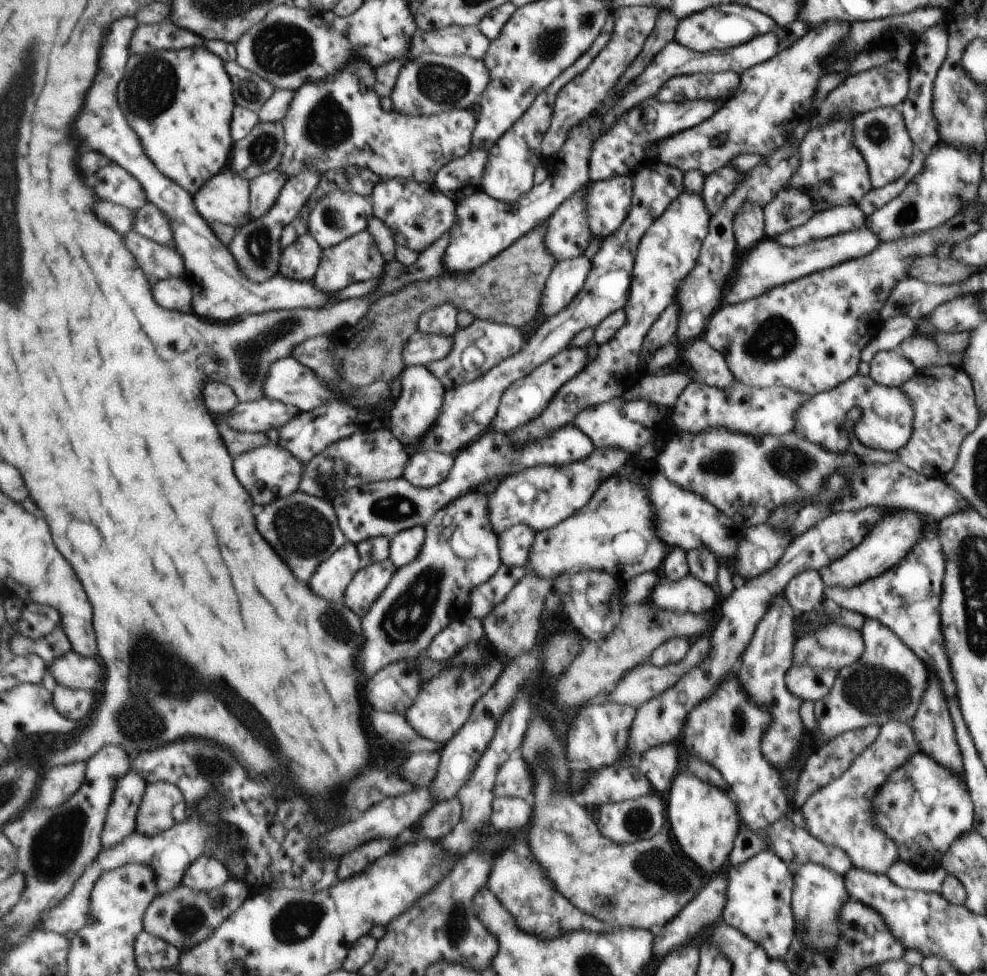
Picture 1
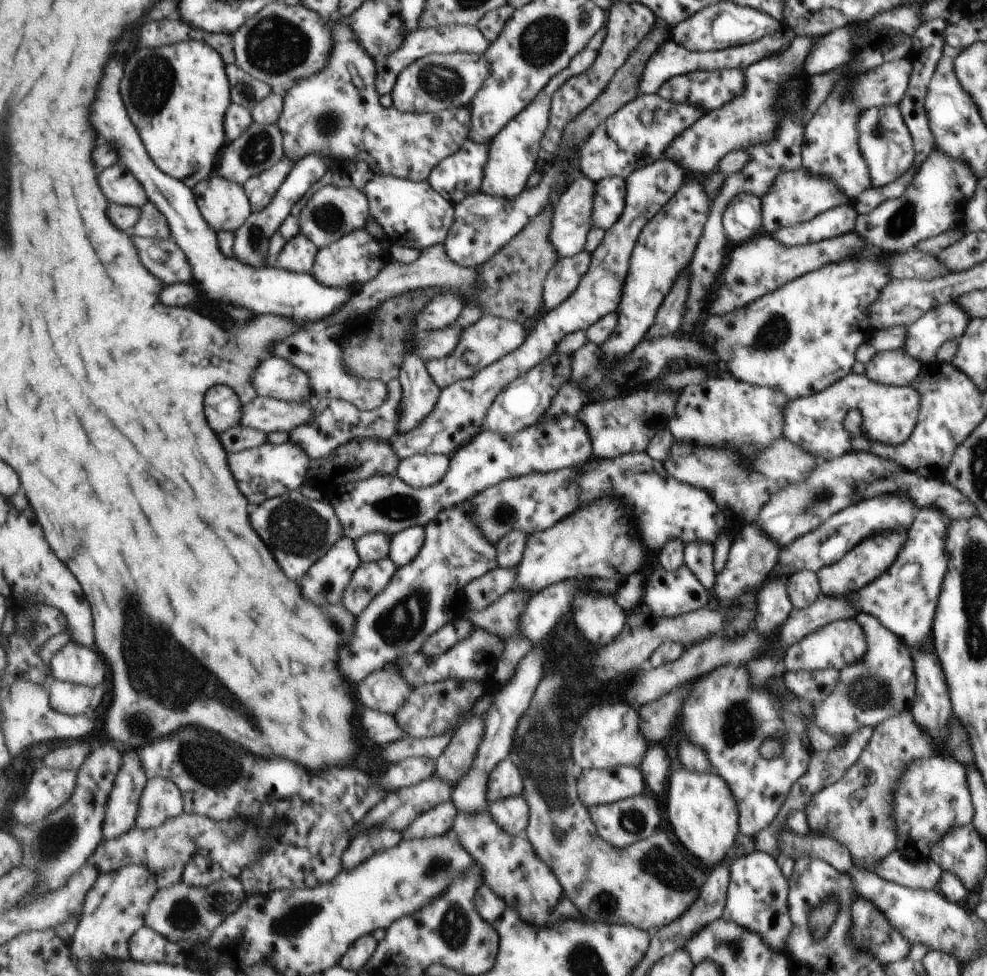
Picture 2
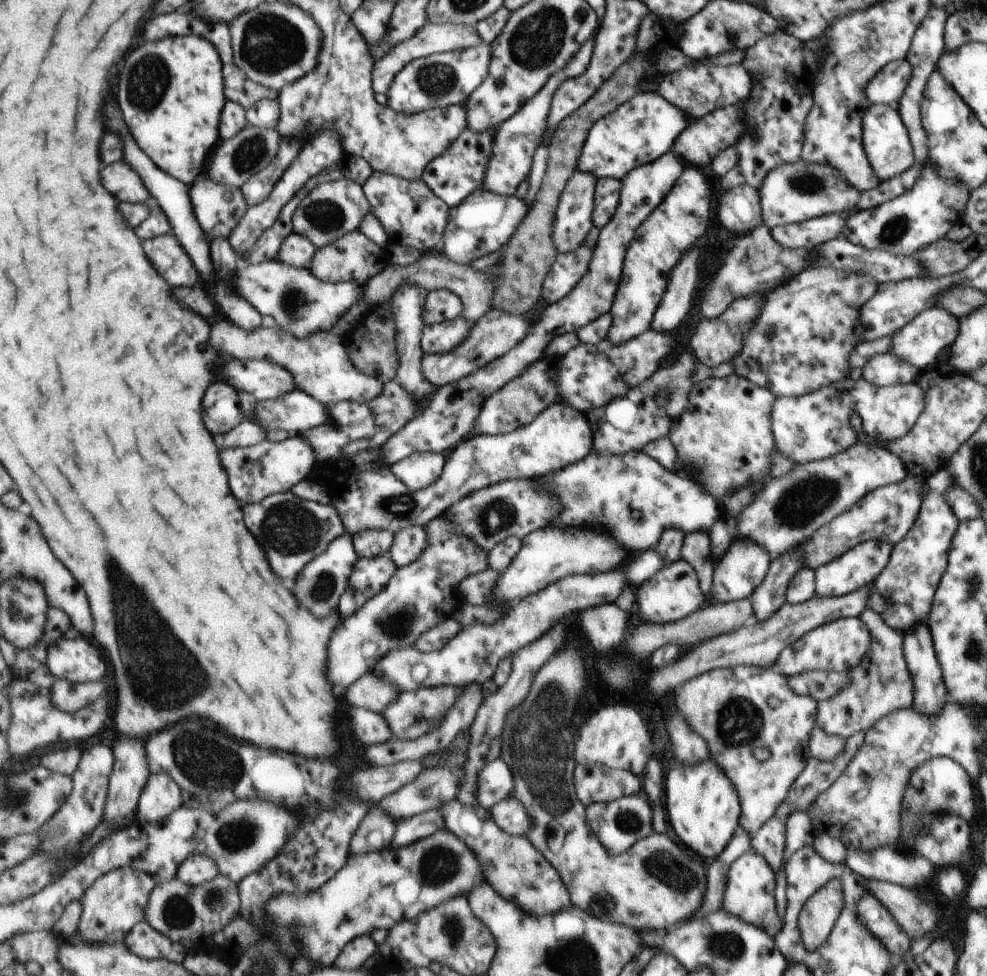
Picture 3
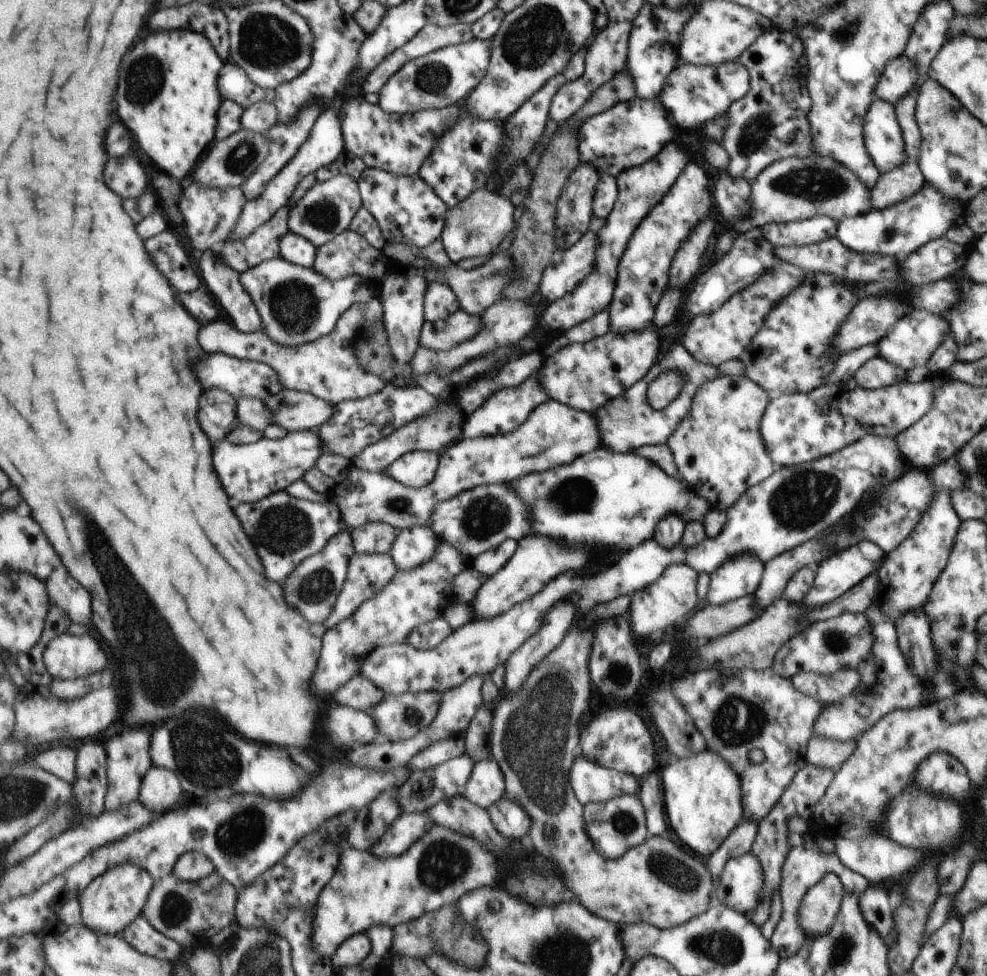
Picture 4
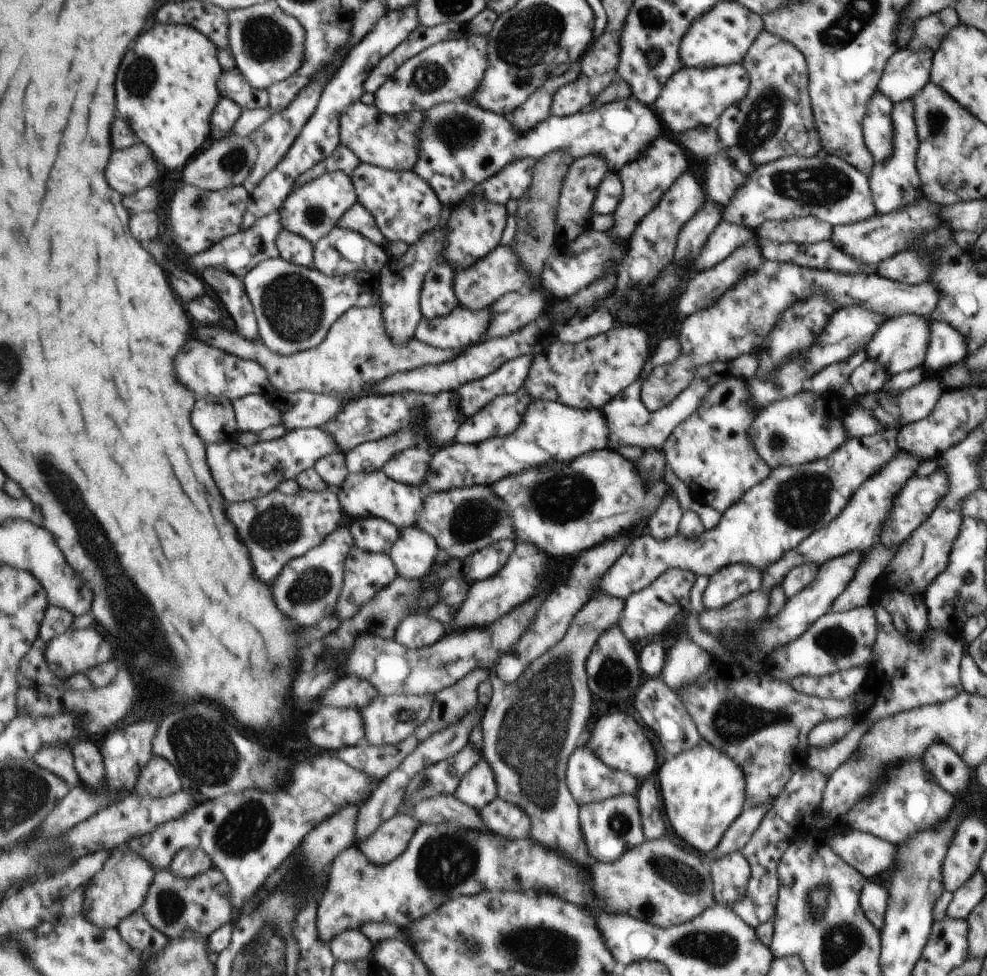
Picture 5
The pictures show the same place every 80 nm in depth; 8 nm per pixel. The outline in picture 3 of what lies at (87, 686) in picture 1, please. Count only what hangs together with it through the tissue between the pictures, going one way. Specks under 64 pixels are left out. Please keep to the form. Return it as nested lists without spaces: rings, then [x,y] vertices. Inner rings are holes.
[[[85,636],[55,642],[48,648],[48,665],[51,672],[57,679],[69,679],[77,684],[101,680],[107,674],[107,657],[99,645],[93,645]]]

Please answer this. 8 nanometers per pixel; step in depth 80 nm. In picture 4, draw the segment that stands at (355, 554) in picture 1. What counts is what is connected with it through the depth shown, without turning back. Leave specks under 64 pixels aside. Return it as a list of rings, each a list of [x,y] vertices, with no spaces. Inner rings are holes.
[[[344,528],[328,542],[327,547],[305,559],[303,564],[293,572],[287,582],[285,592],[289,592],[289,602],[295,608],[301,608],[303,616],[309,622],[319,624],[319,622],[325,622],[332,615],[340,594],[344,590],[344,584],[348,580],[348,568],[356,553],[352,531]]]

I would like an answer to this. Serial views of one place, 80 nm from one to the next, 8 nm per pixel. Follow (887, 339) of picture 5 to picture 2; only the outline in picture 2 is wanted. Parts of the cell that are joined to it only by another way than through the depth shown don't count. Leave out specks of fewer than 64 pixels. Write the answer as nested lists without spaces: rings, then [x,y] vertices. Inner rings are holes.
[[[941,304],[905,328],[903,351],[919,364],[933,361],[945,340],[957,341],[964,335],[969,320],[959,304]]]

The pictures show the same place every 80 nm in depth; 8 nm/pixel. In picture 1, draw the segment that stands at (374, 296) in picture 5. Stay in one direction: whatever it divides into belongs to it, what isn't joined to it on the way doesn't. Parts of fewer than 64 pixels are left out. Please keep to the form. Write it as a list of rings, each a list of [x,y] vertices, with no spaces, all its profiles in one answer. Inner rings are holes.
[[[125,18],[113,24],[113,28],[109,28],[109,36],[105,38],[105,56],[101,56],[101,76],[97,76],[93,92],[89,92],[85,116],[81,116],[77,124],[73,124],[73,134],[89,148],[105,154],[113,163],[120,164],[132,172],[144,185],[148,200],[168,214],[174,230],[176,248],[185,265],[182,278],[193,291],[193,312],[211,321],[221,320],[221,323],[229,323],[235,321],[235,318],[239,320],[257,313],[294,308],[317,310],[335,304],[335,293],[326,293],[315,281],[296,281],[279,274],[266,283],[253,284],[240,269],[229,247],[221,242],[211,224],[200,215],[193,194],[163,174],[147,156],[139,135],[127,122],[117,100],[117,86],[125,76],[127,62],[131,56],[129,46],[137,26],[139,22],[135,18]]]

